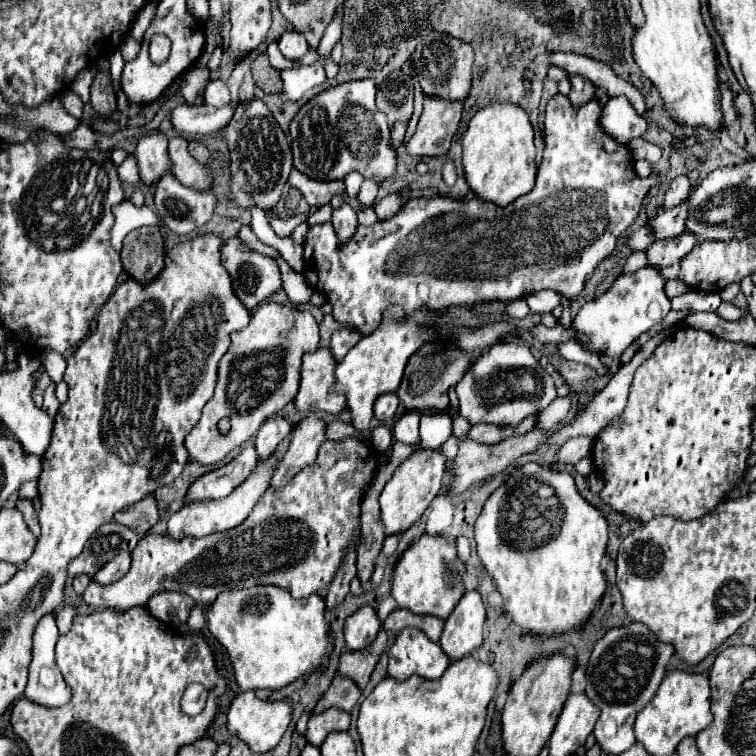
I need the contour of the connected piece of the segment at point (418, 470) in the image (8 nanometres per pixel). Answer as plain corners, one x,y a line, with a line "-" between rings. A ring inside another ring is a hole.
417,449
402,463
387,483
387,495
381,495
381,519
385,535
405,533
429,507
433,497
441,491
443,475
447,469
447,457
441,449

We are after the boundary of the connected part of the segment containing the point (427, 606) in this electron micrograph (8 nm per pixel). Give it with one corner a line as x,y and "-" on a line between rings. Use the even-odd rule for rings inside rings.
421,535
397,561
393,571
393,599
399,607
409,609
417,615
435,615
439,619
447,619
465,587
461,583
461,575
465,573
465,565
457,557
457,549
453,541
447,541
439,535

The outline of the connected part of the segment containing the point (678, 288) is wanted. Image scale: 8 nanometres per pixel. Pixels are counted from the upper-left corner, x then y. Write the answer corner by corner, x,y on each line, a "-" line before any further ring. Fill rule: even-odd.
669,279
669,281
665,283
665,293
667,293
669,299
679,297
679,295
685,295
685,293
689,293
689,291
691,291
691,289
689,289
681,279

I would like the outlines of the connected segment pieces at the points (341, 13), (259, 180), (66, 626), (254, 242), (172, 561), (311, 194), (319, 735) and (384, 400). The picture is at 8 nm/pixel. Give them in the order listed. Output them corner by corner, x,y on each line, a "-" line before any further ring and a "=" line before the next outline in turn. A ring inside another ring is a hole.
339,9
339,11
335,13
333,21
327,25
325,35
323,35
323,39
321,39
319,47
317,47
317,51
323,53
323,57
329,57
331,47
339,41
339,37
341,37
341,27
343,27
343,17
345,17
345,9
=
261,101
241,103
229,127
223,129
223,139
227,139
227,149
231,155
229,171
233,203
239,207
257,205
261,209
271,209
279,201
293,167
291,147
271,111
=
65,605
61,611
57,611
57,627
61,635
65,635
71,629
75,617
77,617
77,609
71,605
=
243,225
241,229
239,229
239,233
237,233
251,249
255,249
255,251
259,251
259,253
263,253
263,255
267,255
267,257
281,257
281,253
277,253
273,247
267,247
265,243
261,243
257,237
255,237
255,233
251,231
251,227
249,225
=
345,437
341,441
325,441
321,447
319,447
319,453
317,453
317,459
313,465
307,465
303,467
283,489
271,489
271,491
265,491
259,501
255,503
251,515
239,525
239,527
233,527
231,531
225,531
225,533
213,533
213,535
207,535
203,539
183,539
183,541
171,541
167,539
167,535
145,535
139,545
135,547
135,551
131,553
133,555
133,561
131,561
131,569
129,573
119,579
117,583
113,585
97,585
97,583
91,583
87,587
87,591
83,593
83,601
93,607
93,609
117,609
117,611
127,611
135,605
145,605
155,593
161,593
161,591
177,591
177,593
185,593
189,595
197,605
211,605
217,595
223,591
223,589
233,589
233,587
253,587
253,585
277,585
277,587
283,587
287,589
295,599
303,599
303,597
309,597
313,593
319,593
321,589
329,587
335,573
339,571
339,567
343,565
343,559
345,559
345,551
353,545
353,543
359,543
359,501
363,499
363,495
367,493
367,489
371,487
375,475
377,475
377,451
363,439
357,439
357,437
=
305,175
305,183
291,183
291,185
297,187
303,193
303,197
307,199
307,203
313,207
321,207
321,205
329,203
335,193
345,189
345,185
341,181
339,183
319,183
315,179
307,179
307,175
=
327,709
319,715
311,715
307,731
305,731
305,739
307,739
307,743
319,747
329,733
347,731
349,721
351,721
349,713
339,711
339,709
=
395,393
381,395
381,397
375,401
375,409
373,409
375,419
379,419
379,421
389,421
389,419
395,415
397,407
399,407
399,399
397,399

